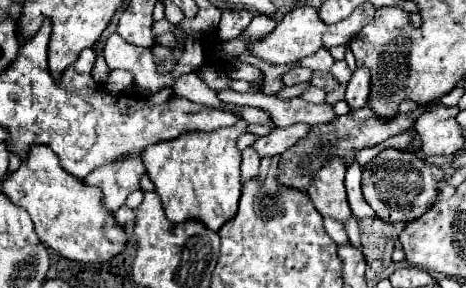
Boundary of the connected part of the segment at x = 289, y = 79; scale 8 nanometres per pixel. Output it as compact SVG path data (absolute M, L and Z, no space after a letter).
M294 66L294 68L290 68L286 74L282 74L282 82L284 82L286 86L294 86L294 84L300 84L300 82L308 82L310 76L312 76L312 70Z

